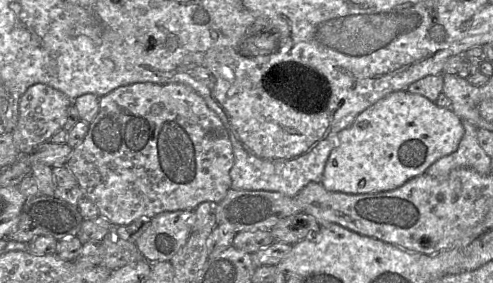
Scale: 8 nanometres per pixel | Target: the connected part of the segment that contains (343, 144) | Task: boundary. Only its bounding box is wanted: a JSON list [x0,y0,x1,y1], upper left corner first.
[321,90,463,194]

